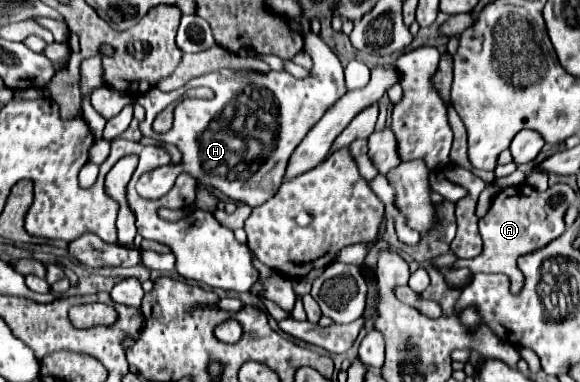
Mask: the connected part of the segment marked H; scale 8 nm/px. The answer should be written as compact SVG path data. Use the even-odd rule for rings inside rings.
M312 32L304 34L304 50L314 62L312 75L306 79L290 77L290 73L286 71L258 73L220 69L216 73L196 77L188 85L170 93L152 87L150 91L140 95L138 103L146 109L146 119L140 123L142 135L178 145L178 149L182 151L182 163L158 167L144 173L136 183L138 195L142 195L144 199L160 199L172 189L178 175L186 171L194 179L198 179L200 185L214 187L230 199L242 201L250 207L258 207L268 201L278 191L284 179L284 171L292 151L298 147L304 135L322 119L328 107L348 91L340 59L318 37L319 35ZM196 85L212 87L214 99L180 101L174 111L174 127L164 135L154 133L154 117L164 107L168 107L170 101L176 101L180 95L184 95L186 89ZM264 101L268 101L268 109L264 109Z

